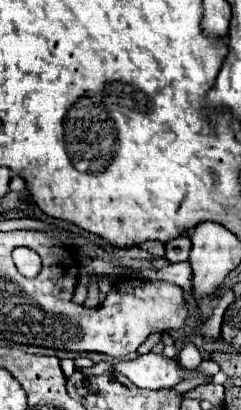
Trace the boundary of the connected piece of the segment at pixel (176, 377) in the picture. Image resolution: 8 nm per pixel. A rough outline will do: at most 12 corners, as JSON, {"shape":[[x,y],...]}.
{"shape":[[143,354],[115,366],[93,364],[87,372],[117,370],[147,390],[173,388],[183,380],[179,360]]}

